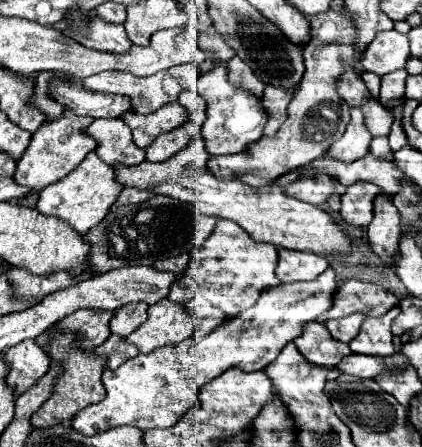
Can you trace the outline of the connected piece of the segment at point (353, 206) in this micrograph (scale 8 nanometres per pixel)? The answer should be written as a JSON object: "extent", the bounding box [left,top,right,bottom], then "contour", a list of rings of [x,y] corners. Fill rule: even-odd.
{"extent":[340,183,374,229],"contour":[[[354,183],[346,189],[346,193],[340,197],[342,199],[342,209],[340,215],[348,225],[366,229],[368,223],[372,221],[372,211],[374,211],[374,185],[368,183]]]}

